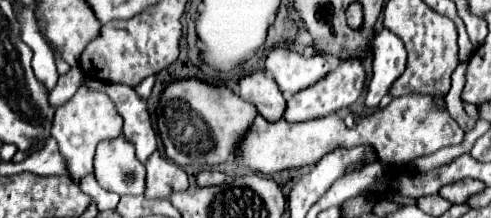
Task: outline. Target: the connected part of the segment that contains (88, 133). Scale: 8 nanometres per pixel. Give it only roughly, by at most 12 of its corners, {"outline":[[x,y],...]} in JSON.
{"outline":[[85,83],[56,110],[56,138],[74,180],[94,170],[122,118]]}

